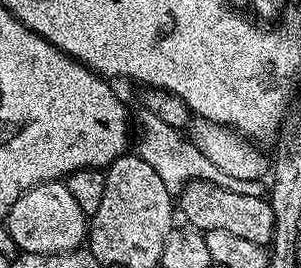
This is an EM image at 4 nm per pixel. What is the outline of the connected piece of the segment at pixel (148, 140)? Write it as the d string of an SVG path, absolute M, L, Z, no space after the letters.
M142 109L139 114L141 136L137 154L154 167L156 174L163 181L163 186L166 186L169 192L179 194L191 181L209 181L213 185L223 186L224 189L233 194L252 197L266 197L268 195L269 184L266 179L243 179L228 176L219 166L213 165L212 161L204 157L203 152L199 150L194 141L187 138L185 140L182 131L168 126L156 114L147 110Z

